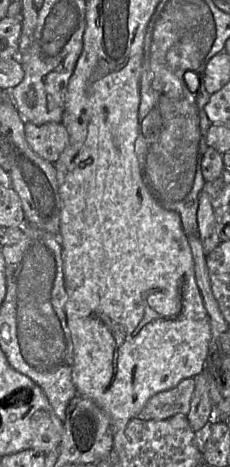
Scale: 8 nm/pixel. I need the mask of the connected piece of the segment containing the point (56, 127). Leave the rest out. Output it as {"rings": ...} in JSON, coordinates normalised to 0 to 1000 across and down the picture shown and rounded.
{"rings":[[[109,261],[109,296],[165,334],[230,351],[257,340],[300,302],[283,270],[248,261],[183,268]]]}

